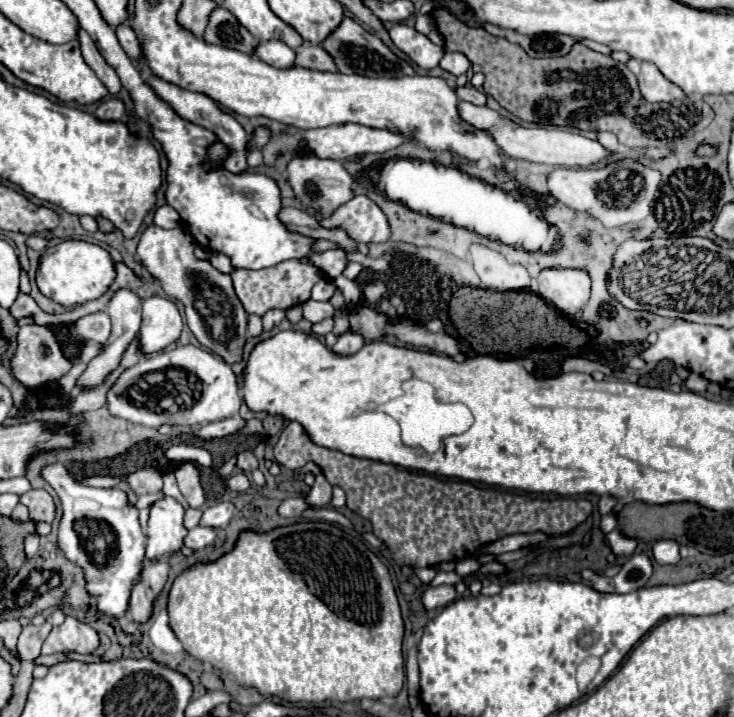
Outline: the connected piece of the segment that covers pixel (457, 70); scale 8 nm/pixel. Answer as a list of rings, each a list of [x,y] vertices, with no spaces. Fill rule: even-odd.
[[[447,52],[443,58],[441,58],[441,64],[439,64],[443,70],[455,74],[455,76],[461,76],[465,74],[469,68],[471,68],[471,62],[467,60],[467,56],[463,56],[461,52]]]

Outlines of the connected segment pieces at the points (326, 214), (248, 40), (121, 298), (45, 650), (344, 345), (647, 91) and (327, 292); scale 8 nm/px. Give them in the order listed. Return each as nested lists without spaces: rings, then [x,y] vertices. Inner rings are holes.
[[[293,156],[287,166],[287,180],[305,210],[315,210],[321,218],[331,218],[339,206],[349,202],[353,192],[353,178],[337,160],[321,160],[321,158],[301,158]]]
[[[217,6],[215,12],[211,12],[203,40],[209,44],[219,44],[247,54],[253,54],[253,48],[257,44],[257,40],[249,34],[249,30],[243,28],[237,22],[237,18],[223,6]]]
[[[119,290],[119,292],[113,294],[107,312],[109,312],[111,322],[113,322],[111,336],[109,336],[107,342],[103,344],[103,350],[87,364],[85,372],[77,378],[77,386],[79,386],[81,390],[93,390],[93,388],[103,386],[103,382],[107,380],[107,376],[109,376],[113,370],[119,368],[125,350],[127,350],[129,344],[135,340],[135,336],[137,336],[137,332],[139,332],[139,326],[141,326],[141,298],[139,298],[135,292],[131,292],[131,290]]]
[[[67,616],[61,626],[55,626],[47,640],[43,642],[41,654],[53,654],[53,652],[77,652],[77,654],[91,654],[99,648],[99,634],[75,620],[73,616]]]
[[[345,332],[343,336],[339,336],[339,340],[335,342],[335,346],[331,348],[335,354],[341,354],[341,356],[349,356],[349,354],[355,354],[359,348],[363,348],[365,340],[355,334],[355,332]]]
[[[643,62],[641,64],[641,74],[639,74],[639,88],[641,94],[647,102],[671,102],[677,98],[683,98],[683,90],[679,86],[675,86],[673,82],[669,82],[655,64],[651,62]]]
[[[321,278],[313,290],[311,290],[311,298],[313,300],[329,300],[335,292],[335,282],[331,278]]]

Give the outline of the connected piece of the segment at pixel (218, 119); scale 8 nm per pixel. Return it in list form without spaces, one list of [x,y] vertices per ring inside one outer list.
[[[149,74],[145,82],[153,88],[153,92],[155,92],[163,102],[167,102],[167,104],[173,108],[173,112],[175,112],[177,116],[181,116],[181,118],[187,120],[187,122],[193,122],[193,124],[199,124],[199,126],[211,130],[221,142],[225,142],[225,144],[231,148],[231,154],[229,154],[229,158],[227,158],[227,162],[225,162],[225,168],[227,168],[229,172],[239,174],[239,172],[245,172],[245,170],[247,170],[247,162],[245,162],[245,140],[247,140],[247,132],[243,130],[243,126],[241,126],[231,114],[219,110],[217,104],[215,104],[209,96],[203,96],[203,94],[191,92],[191,90],[183,90],[183,88],[179,88],[179,86],[167,82],[167,80],[159,80],[155,74]]]

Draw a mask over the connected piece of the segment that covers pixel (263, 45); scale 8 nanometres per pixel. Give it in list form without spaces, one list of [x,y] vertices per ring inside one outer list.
[[[269,40],[269,42],[259,42],[259,48],[255,48],[255,56],[275,68],[291,68],[295,66],[295,52],[279,42],[279,40]]]

